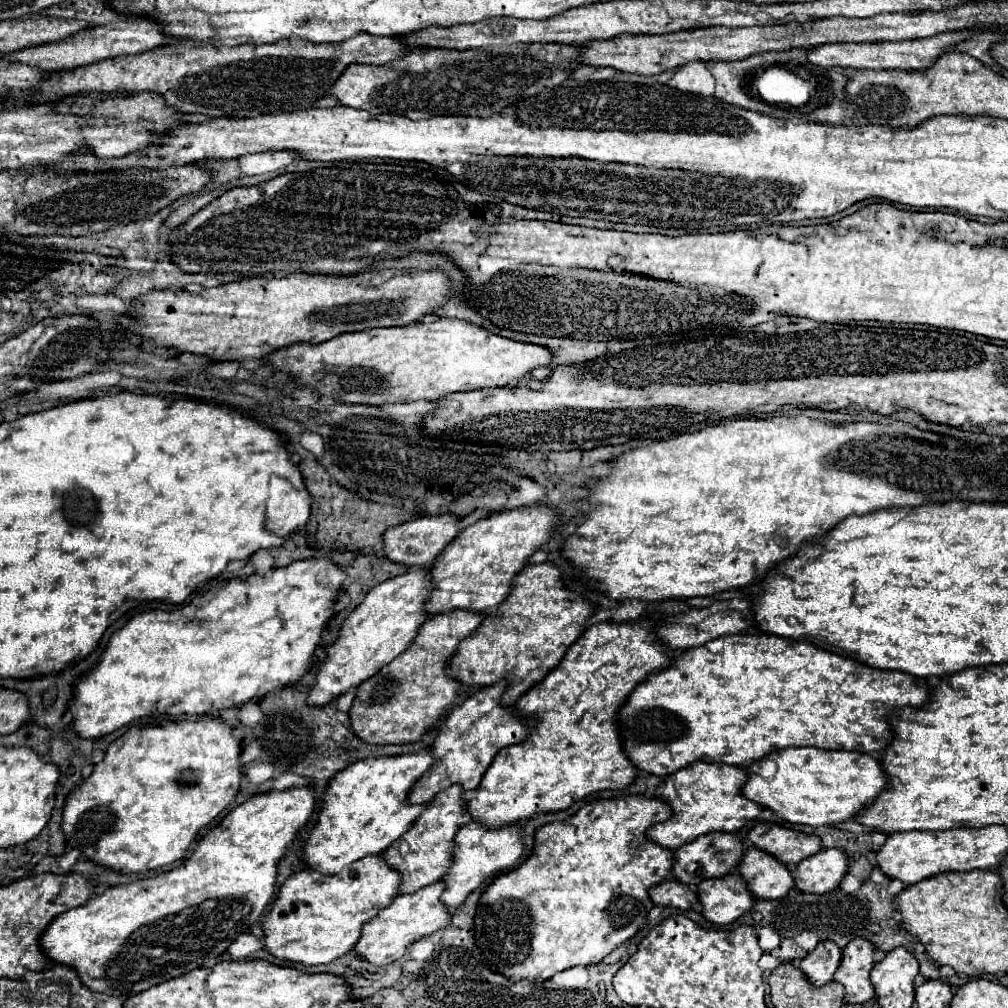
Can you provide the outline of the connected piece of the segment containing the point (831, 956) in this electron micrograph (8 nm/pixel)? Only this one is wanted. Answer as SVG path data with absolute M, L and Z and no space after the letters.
M824 940L818 942L818 946L812 952L808 952L808 956L800 964L800 970L814 986L822 986L832 980L836 968L840 966L840 958L840 948L834 942Z

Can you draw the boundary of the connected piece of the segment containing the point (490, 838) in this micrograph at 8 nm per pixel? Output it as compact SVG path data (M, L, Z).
M478 822L464 824L454 836L454 860L446 876L442 878L442 882L446 884L446 892L442 892L442 902L446 904L446 908L456 910L482 882L512 870L522 858L522 850L522 830L518 824L510 824L500 830L486 830Z

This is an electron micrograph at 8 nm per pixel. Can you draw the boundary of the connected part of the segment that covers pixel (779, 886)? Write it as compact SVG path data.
M750 846L746 856L742 856L742 864L738 864L736 874L740 874L742 880L750 884L750 892L758 900L778 900L786 896L790 888L794 888L788 868L774 856L758 852L754 846Z

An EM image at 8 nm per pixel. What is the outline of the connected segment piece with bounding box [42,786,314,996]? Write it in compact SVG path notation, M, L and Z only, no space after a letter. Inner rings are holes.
M308 786L304 788L288 788L282 792L268 792L268 794L256 794L250 800L246 800L244 804L236 806L234 810L230 810L222 822L216 828L210 828L198 842L198 846L194 848L194 852L176 868L172 868L170 872L160 872L152 878L144 878L144 880L136 880L130 884L120 884L120 886L112 886L108 890L104 890L100 896L92 896L84 906L72 908L70 912L64 912L62 916L54 918L54 924L50 924L50 928L46 928L46 932L42 932L42 952L46 952L46 956L50 956L50 960L54 960L56 964L64 964L70 966L78 972L78 978L82 980L82 984L86 984L86 988L90 988L92 992L102 992L102 994L110 994L110 996L130 996L130 994L138 994L146 988L152 988L160 982L172 980L182 976L184 972L192 972L196 968L202 968L208 962L216 962L216 958L246 930L250 930L252 924L256 924L262 914L266 912L274 890L276 890L276 864L278 860L284 856L286 848L294 842L296 832L306 824L308 816L314 810L314 796L312 790Z

